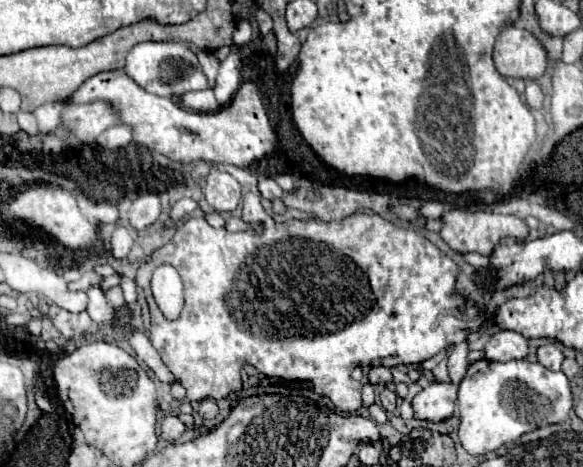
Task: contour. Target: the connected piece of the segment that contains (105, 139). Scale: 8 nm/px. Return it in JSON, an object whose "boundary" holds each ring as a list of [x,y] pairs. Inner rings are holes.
{"boundary":[[[113,126],[113,128],[107,128],[101,136],[99,136],[99,150],[119,150],[119,148],[125,148],[129,142],[131,142],[131,128],[127,126]]]}

